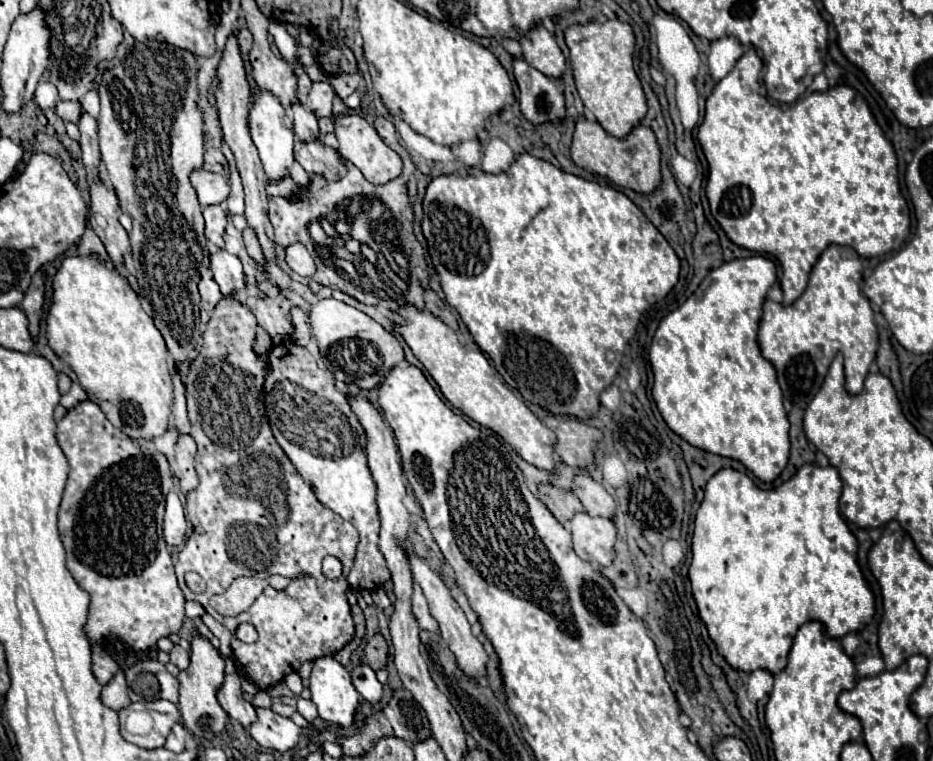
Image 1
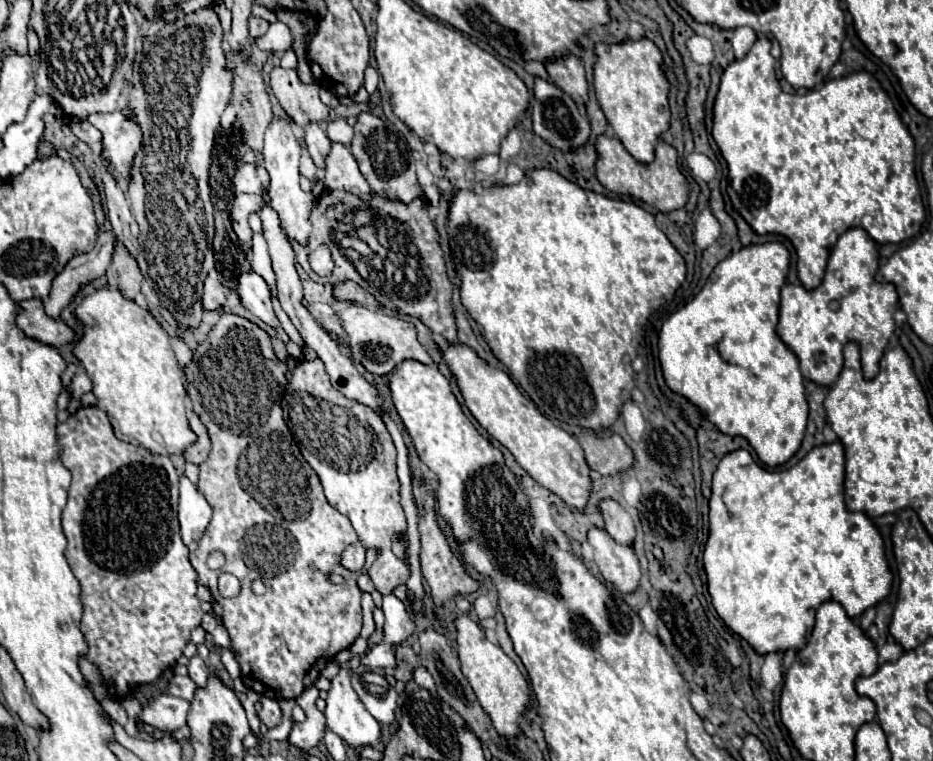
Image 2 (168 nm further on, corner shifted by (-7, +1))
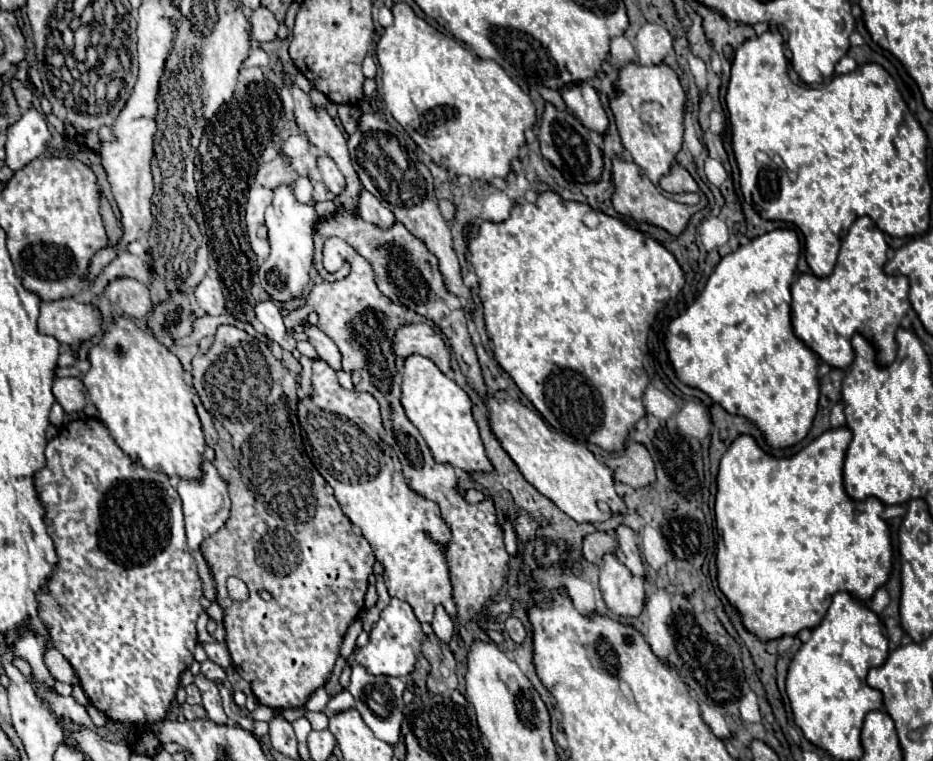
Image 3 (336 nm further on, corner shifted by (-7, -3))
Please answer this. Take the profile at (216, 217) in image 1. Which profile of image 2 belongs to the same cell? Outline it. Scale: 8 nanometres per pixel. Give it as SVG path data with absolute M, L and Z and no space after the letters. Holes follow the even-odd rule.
M239 194L239 198L233 200L229 220L239 236L239 240L249 240L251 238L251 228L247 224L247 218L251 212L257 212L263 206L263 200L259 194Z

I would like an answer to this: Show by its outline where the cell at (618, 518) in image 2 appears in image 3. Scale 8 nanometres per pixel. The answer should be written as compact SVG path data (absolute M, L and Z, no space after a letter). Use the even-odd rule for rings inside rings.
M619 526L617 528L617 540L619 540L619 548L615 552L617 560L621 564L625 564L635 576L645 576L645 564L641 560L639 554L639 546L637 546L637 536L631 528L627 526Z

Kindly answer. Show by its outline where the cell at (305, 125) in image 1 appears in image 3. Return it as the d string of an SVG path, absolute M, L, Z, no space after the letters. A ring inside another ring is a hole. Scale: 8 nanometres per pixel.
M329 156L319 158L319 172L321 172L321 178L323 178L325 186L333 194L341 194L345 190L345 178L343 178L343 174L339 172L339 168L335 166L335 162Z

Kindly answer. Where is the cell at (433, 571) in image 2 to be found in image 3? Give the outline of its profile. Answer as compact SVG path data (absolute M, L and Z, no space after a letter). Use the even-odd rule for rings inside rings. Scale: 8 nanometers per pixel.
M361 372L361 382L353 388L353 392L369 392L381 404L385 442L399 456L401 466L403 466L403 476L405 476L409 488L415 490L417 494L425 496L427 500L433 500L439 504L441 516L453 532L453 538L447 544L445 558L447 558L449 572L451 572L453 598L459 608L459 616L463 620L479 622L481 612L485 610L487 602L493 596L497 596L497 592L505 586L507 576L509 576L509 554L503 546L503 532L497 522L495 506L491 502L489 504L481 502L477 506L471 506L463 500L463 494L457 490L459 480L455 476L453 466L435 462L435 458L433 458L429 446L425 444L425 440L421 438L419 430L405 416L405 410L403 410L399 398L395 398L395 394L383 394L373 384L373 376L369 372L365 376Z

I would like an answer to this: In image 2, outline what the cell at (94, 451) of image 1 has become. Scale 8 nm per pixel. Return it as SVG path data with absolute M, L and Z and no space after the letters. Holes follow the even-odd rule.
M83 406L79 408L75 414L71 414L67 418L67 422L57 426L57 440L63 446L63 456L61 462L65 464L65 468L71 470L73 474L73 482L69 488L69 500L67 506L63 510L63 532L67 536L67 562L75 574L75 578L81 584L81 600L83 600L83 620L81 620L81 632L89 644L89 652L85 654L85 658L89 662L93 662L95 666L99 666L101 674L105 676L105 680L109 682L109 692L113 696L127 696L131 694L131 688L137 684L147 684L153 682L167 666L171 666L183 652L183 646L189 642L191 632L201 624L201 616L203 610L199 606L197 600L197 574L193 570L193 566L189 564L189 550L187 546L181 542L181 534L179 534L179 522L177 522L177 486L179 486L179 474L171 462L169 456L163 454L153 454L145 448L121 442L111 428L111 422L107 418L107 414L97 408L97 406Z

